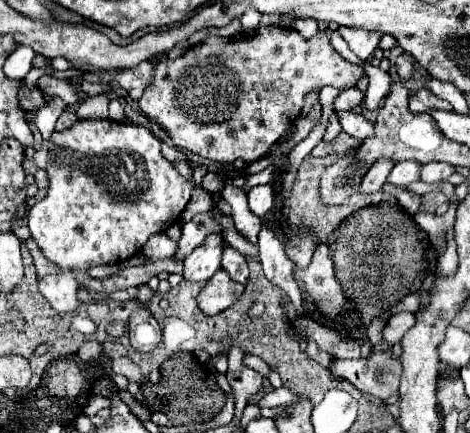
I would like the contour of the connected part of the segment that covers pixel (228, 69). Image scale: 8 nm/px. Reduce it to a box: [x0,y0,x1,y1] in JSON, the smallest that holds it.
[139,26,363,164]

